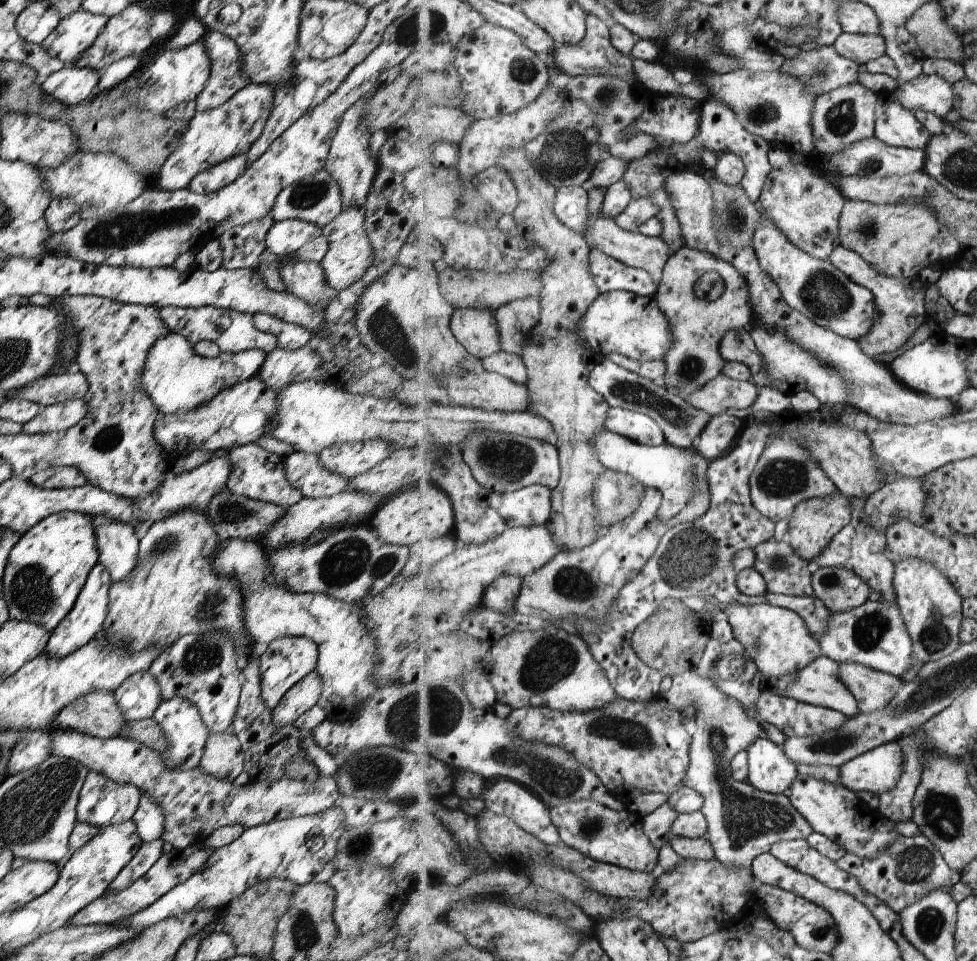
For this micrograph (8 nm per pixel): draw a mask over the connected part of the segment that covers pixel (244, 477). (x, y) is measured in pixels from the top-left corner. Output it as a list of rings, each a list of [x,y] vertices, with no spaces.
[[[253,443],[231,449],[227,455],[231,460],[231,474],[229,474],[226,486],[231,494],[285,507],[296,504],[302,499],[299,490],[293,488],[286,478],[283,457],[267,452]]]

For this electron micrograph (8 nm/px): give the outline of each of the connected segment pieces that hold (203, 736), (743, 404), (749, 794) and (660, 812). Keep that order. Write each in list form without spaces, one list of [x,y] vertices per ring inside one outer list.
[[[172,697],[162,700],[153,712],[152,720],[159,724],[159,730],[163,732],[162,738],[167,742],[167,749],[160,754],[165,768],[177,772],[177,770],[193,770],[199,767],[203,746],[210,732],[201,722],[196,706],[183,698]]]
[[[723,372],[703,388],[697,388],[693,394],[685,396],[694,408],[706,411],[712,417],[722,415],[729,410],[743,410],[755,404],[760,388],[752,381],[731,378]]]
[[[694,669],[687,670],[683,674],[672,677],[672,687],[665,693],[661,693],[659,699],[663,708],[683,711],[687,706],[693,706],[693,718],[695,719],[696,731],[691,736],[691,764],[687,774],[683,778],[686,788],[693,788],[705,798],[703,800],[703,812],[707,820],[708,840],[715,850],[715,858],[723,862],[731,870],[749,870],[757,856],[770,852],[773,844],[781,840],[809,839],[814,829],[811,824],[801,815],[801,812],[793,806],[788,795],[767,793],[758,790],[748,782],[739,783],[732,774],[730,762],[742,751],[748,751],[759,738],[768,738],[762,724],[752,714],[748,713],[739,701],[725,695],[713,680],[699,676]]]
[[[666,801],[660,807],[643,818],[643,830],[647,838],[653,842],[655,850],[661,850],[665,842],[673,838],[673,826],[680,814]]]

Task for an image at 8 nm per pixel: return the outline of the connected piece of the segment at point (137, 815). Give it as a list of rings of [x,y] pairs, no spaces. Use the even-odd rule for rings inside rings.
[[[143,790],[140,791],[139,803],[131,819],[135,822],[137,837],[142,843],[152,842],[163,834],[165,816],[161,804],[155,804],[153,798],[149,798]]]

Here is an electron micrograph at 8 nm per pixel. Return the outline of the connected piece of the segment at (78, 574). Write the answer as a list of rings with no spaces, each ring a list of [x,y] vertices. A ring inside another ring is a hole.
[[[51,514],[19,537],[9,552],[2,574],[3,601],[9,619],[43,626],[49,634],[73,607],[87,574],[98,562],[95,532],[87,514]]]

